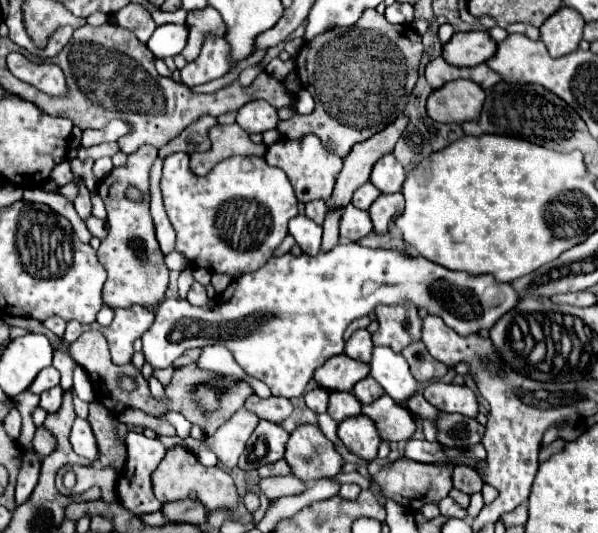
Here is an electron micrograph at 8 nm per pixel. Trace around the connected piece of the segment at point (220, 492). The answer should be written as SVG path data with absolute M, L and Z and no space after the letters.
M173 446L171 450L167 450L165 460L157 466L157 470L153 472L151 480L153 480L153 492L155 492L157 500L161 500L161 502L183 500L183 498L187 498L191 492L197 494L197 498L205 504L205 508L207 508L209 512L215 512L215 510L221 508L221 506L233 508L233 506L237 506L237 502L239 502L239 496L237 496L237 490L235 490L235 484L233 484L231 476L225 474L223 470L219 470L217 466L213 466L213 468L203 466L203 464L195 458L195 454L189 452L189 450L183 448L183 446Z

